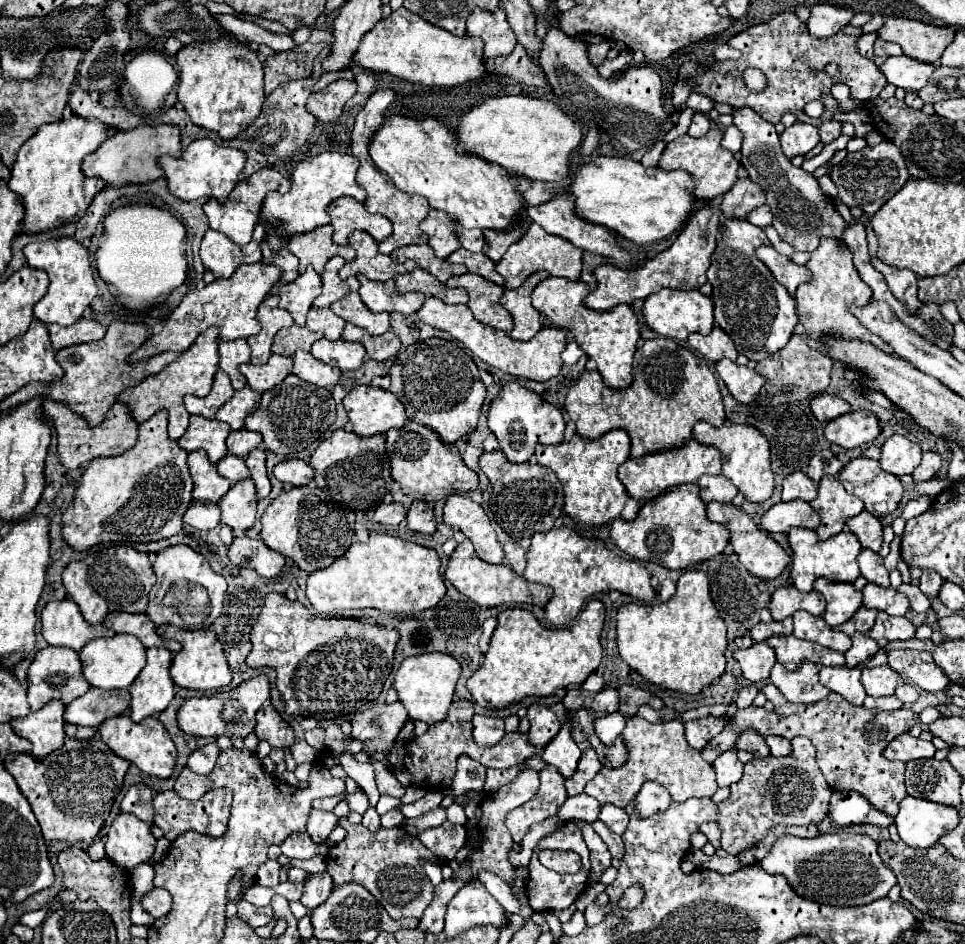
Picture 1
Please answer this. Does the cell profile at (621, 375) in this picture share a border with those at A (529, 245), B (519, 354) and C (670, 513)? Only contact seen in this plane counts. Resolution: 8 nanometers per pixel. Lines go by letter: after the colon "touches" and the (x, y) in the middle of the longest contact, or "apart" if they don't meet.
A: touches (564, 277)
B: touches (559, 327)
C: apart

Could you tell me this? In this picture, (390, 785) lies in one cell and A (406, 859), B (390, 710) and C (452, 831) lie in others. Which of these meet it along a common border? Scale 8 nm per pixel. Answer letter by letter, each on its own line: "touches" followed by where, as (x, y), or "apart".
A: apart
B: touches (381, 761)
C: apart

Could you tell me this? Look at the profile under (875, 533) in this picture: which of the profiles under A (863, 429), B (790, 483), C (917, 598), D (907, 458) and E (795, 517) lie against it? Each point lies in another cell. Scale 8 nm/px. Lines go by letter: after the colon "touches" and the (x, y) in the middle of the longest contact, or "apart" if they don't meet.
A: apart
B: apart
C: apart
D: apart
E: apart

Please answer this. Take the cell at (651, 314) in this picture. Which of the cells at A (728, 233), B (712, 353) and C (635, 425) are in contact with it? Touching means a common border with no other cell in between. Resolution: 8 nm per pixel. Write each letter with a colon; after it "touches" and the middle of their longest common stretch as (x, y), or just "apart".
A: touches (713, 309)
B: touches (700, 333)
C: touches (669, 338)

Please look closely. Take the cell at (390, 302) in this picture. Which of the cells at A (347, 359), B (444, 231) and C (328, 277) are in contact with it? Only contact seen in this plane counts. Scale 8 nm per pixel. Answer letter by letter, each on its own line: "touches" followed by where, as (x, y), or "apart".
A: apart
B: apart
C: touches (359, 283)

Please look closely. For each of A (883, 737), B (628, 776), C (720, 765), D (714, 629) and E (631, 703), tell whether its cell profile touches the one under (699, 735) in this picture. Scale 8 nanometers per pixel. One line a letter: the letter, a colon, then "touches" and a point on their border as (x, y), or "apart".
A: touches (711, 739)
B: touches (687, 741)
C: apart
D: apart
E: apart

